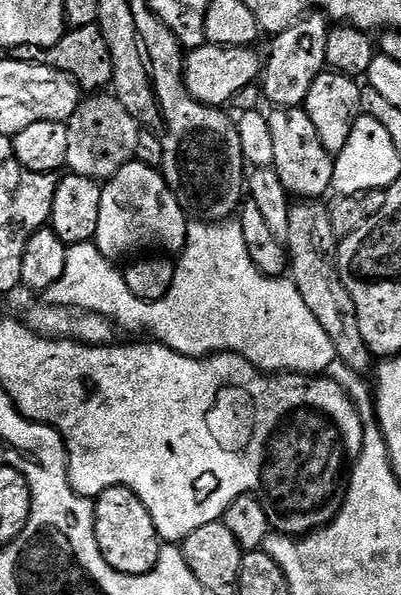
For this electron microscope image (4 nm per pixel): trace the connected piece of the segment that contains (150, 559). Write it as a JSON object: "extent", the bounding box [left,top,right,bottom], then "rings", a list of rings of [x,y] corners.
{"extent":[95,487,162,575],"rings":[[[110,487],[102,491],[95,504],[95,536],[107,564],[126,575],[144,575],[151,571],[160,557],[162,547],[153,517],[128,487]]]}

